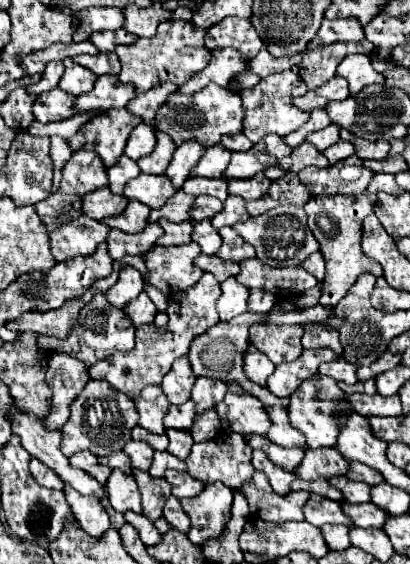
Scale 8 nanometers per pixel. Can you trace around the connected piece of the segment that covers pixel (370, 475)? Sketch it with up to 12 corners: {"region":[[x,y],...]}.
{"region":[[352,463],[348,479],[364,481],[368,485],[384,483],[380,471]]}

